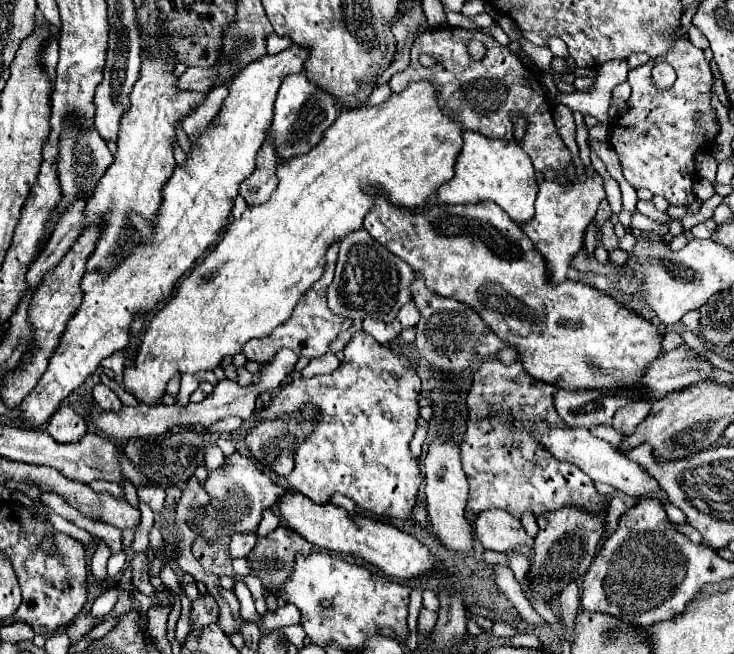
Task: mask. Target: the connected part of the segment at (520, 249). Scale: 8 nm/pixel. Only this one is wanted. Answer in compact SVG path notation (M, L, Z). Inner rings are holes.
M376 199L370 215L364 219L364 229L420 273L432 293L452 297L478 311L488 331L496 333L504 343L518 351L518 359L530 377L568 391L600 391L604 395L628 391L634 399L650 401L650 397L642 393L644 385L640 379L646 367L662 355L664 335L650 321L624 307L616 297L602 295L596 287L574 279L552 285L540 251L536 251L532 241L496 203L436 203L424 211L406 211L406 207L390 207L386 199Z

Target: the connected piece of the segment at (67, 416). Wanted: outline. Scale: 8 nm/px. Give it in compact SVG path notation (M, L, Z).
M62 405L50 417L48 433L58 443L76 443L86 435L86 421L70 405Z

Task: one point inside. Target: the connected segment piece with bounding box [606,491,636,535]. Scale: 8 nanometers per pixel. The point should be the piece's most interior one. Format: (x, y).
(619, 504)

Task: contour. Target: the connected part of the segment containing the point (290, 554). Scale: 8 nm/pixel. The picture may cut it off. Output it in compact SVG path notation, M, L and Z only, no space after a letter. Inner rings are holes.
M280 525L278 529L274 529L270 535L266 537L258 537L254 549L250 551L250 555L246 557L250 563L250 569L256 577L260 577L262 587L266 591L266 607L268 611L276 611L278 609L278 591L282 589L282 583L286 581L286 575L290 575L290 571L294 571L294 559L298 555L310 555L314 549L314 545L306 539L302 539L298 533L290 531L290 527Z

